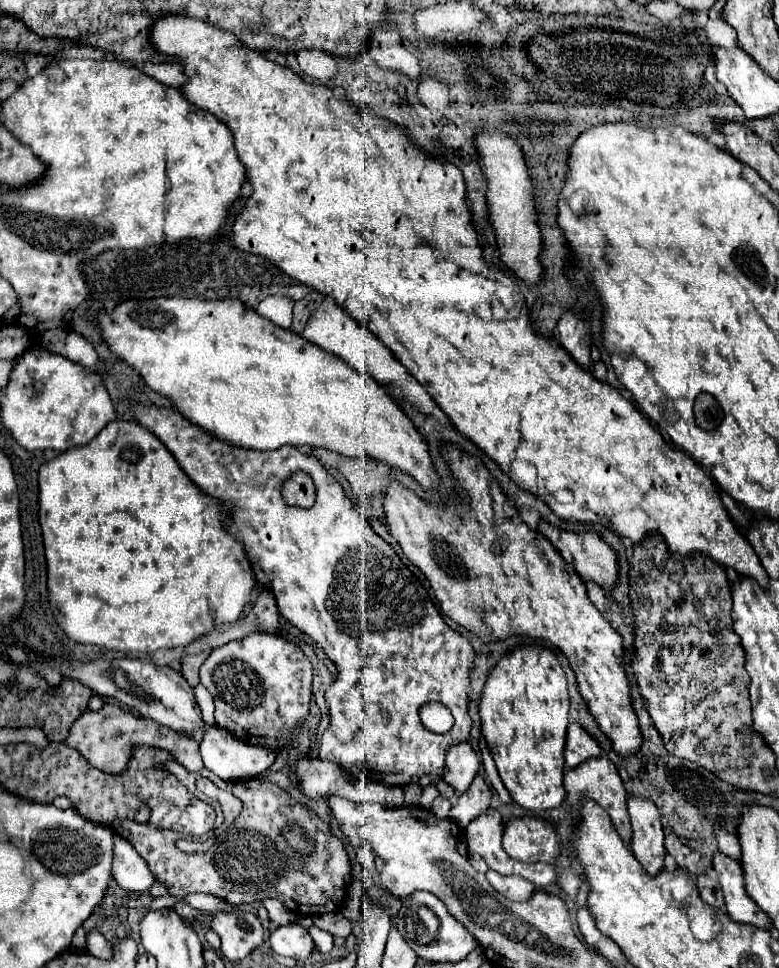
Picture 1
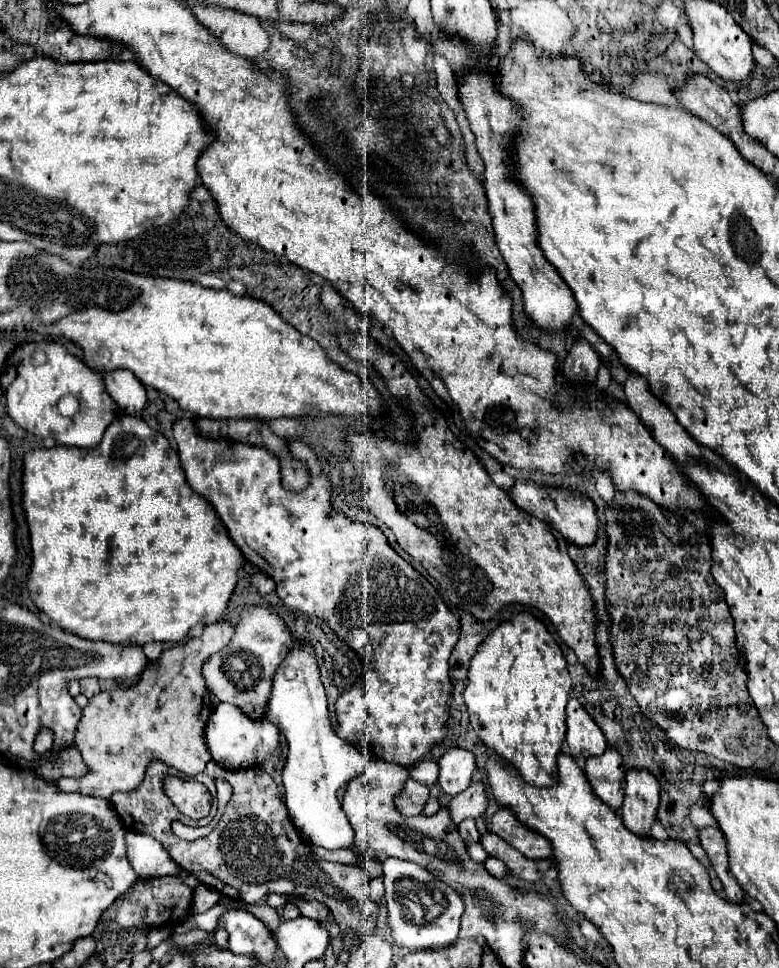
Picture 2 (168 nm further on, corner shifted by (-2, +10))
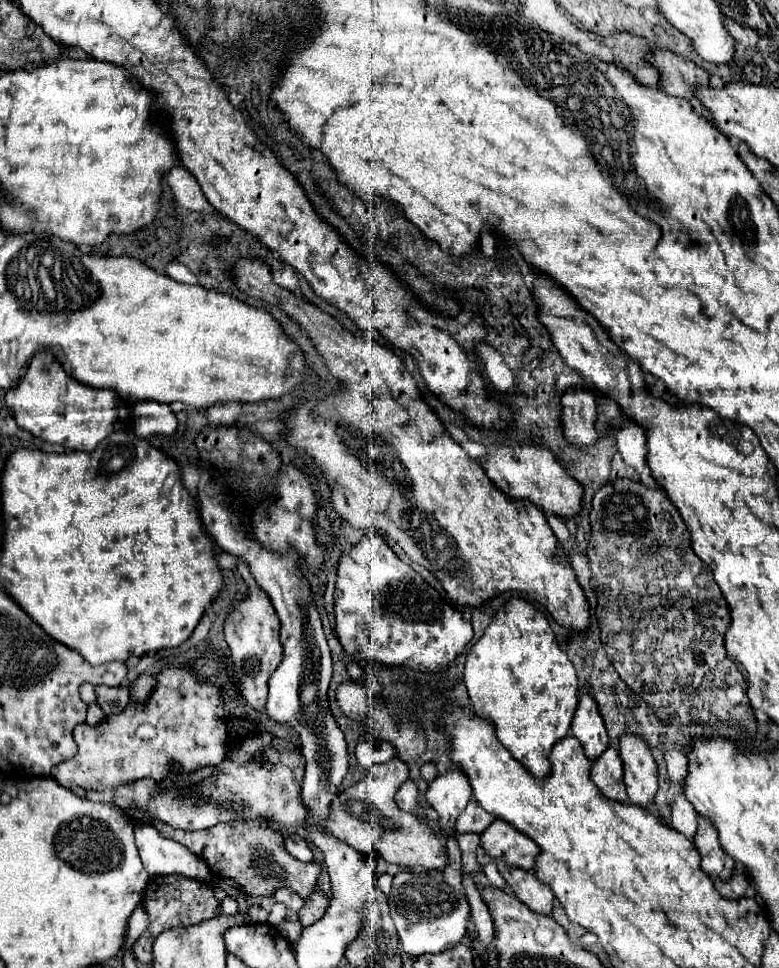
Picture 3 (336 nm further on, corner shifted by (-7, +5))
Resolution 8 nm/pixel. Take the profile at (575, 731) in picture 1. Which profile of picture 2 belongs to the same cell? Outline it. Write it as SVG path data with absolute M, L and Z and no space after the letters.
M571 698L567 704L567 734L565 740L569 744L573 758L589 758L605 752L607 740L601 728L593 722L589 712L581 706L577 698Z

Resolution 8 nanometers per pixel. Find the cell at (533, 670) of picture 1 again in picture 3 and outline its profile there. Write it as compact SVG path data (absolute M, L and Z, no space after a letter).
M510 599L466 657L466 689L476 717L492 723L496 739L534 777L550 777L550 749L568 735L578 705L574 665L558 647L550 623L524 599Z

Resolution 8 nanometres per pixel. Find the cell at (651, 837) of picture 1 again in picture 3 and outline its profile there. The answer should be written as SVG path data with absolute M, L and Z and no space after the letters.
M622 735L620 757L624 761L624 783L630 803L638 807L650 807L658 791L658 773L652 751L640 737Z

